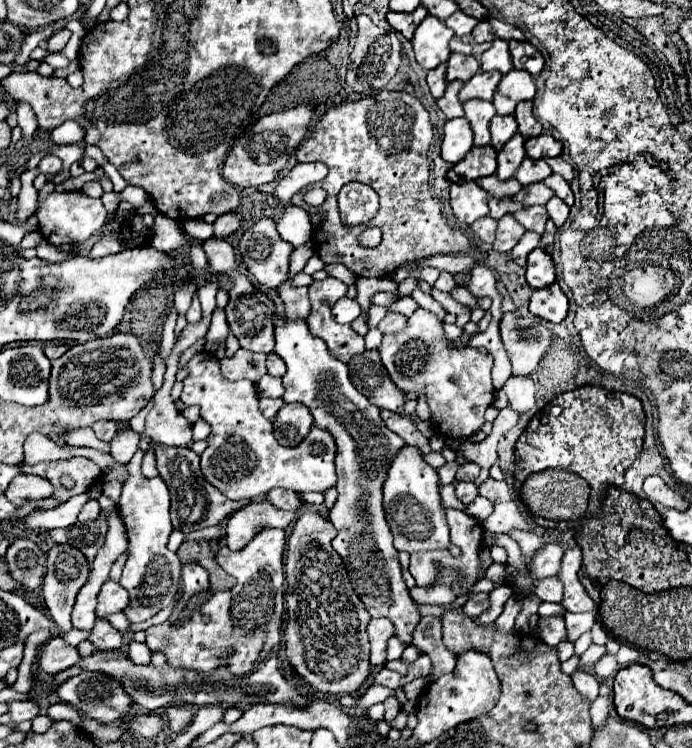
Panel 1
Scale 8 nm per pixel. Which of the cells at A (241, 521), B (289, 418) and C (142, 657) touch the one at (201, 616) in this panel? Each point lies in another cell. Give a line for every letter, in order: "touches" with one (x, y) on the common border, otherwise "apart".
A: touches (252, 538)
B: apart
C: touches (147, 647)

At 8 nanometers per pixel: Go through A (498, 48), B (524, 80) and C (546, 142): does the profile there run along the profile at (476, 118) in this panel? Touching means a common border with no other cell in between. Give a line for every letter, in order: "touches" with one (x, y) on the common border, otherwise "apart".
A: apart
B: touches (494, 107)
C: apart

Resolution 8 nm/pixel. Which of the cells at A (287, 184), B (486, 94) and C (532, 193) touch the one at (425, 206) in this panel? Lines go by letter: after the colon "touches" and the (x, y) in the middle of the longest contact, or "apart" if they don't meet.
A: touches (317, 161)
B: apart
C: apart

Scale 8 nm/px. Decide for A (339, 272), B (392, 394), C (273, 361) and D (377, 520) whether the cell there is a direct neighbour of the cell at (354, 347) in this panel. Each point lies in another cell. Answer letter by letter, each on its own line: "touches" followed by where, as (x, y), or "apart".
A: touches (338, 280)
B: touches (354, 355)
C: apart
D: touches (325, 343)

